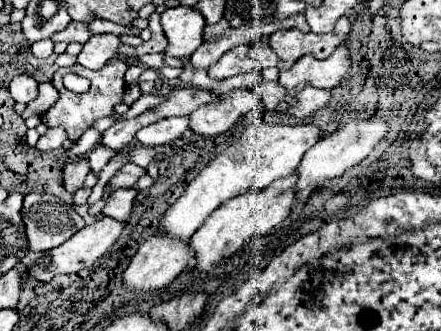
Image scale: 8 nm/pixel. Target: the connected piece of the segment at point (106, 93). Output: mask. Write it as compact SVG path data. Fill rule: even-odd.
M114 57L110 59L110 63L106 63L106 67L98 69L98 71L90 71L90 69L82 69L78 63L72 65L72 67L62 67L54 73L54 79L52 79L52 85L58 89L60 93L60 99L54 103L54 107L50 107L50 111L46 111L46 115L42 115L42 121L46 127L64 127L66 133L68 133L68 139L70 141L78 141L78 137L100 117L108 117L112 111L114 111L114 105L122 103L122 95L124 95L124 73L126 73L128 65ZM66 73L76 73L76 75L82 75L86 79L90 79L90 91L88 93L72 93L68 91L64 85L62 85L62 77Z

